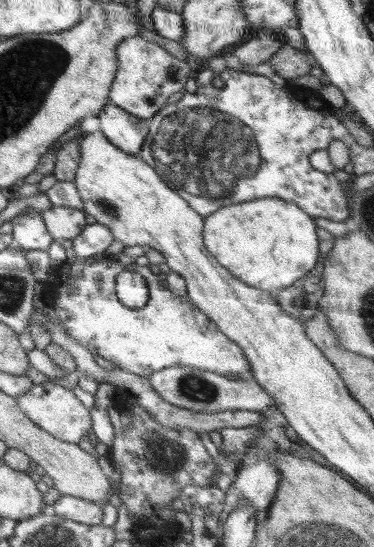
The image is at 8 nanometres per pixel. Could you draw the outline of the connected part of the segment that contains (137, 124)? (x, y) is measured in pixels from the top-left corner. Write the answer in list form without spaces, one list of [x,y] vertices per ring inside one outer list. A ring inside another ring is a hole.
[[[111,101],[97,115],[100,130],[109,141],[129,154],[139,154],[148,134],[149,122],[117,107]]]

